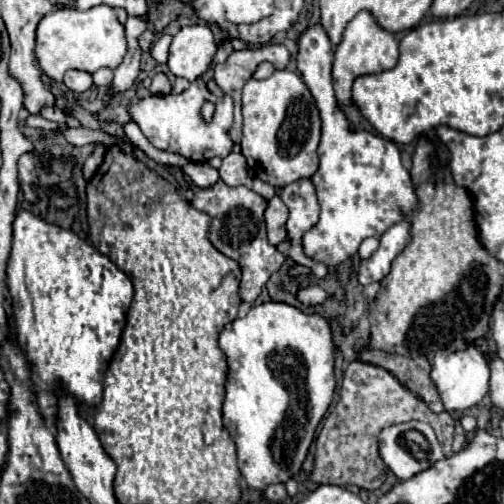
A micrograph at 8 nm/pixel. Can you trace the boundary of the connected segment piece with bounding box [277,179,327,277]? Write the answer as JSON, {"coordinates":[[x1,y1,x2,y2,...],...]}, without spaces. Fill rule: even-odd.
{"coordinates":[[311,179,295,181,287,185,283,191,283,201,289,207,289,221,287,221,287,239,277,247,283,255,291,257,295,263,313,271,315,277,325,277,327,267,303,253,303,235,311,231,319,221,319,201,317,191]]}

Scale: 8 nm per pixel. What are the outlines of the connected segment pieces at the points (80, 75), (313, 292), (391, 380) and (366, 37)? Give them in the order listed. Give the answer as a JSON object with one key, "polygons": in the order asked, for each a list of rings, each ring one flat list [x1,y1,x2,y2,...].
{"polygons":[[[67,71,63,83,65,83,71,91,75,91,75,93,83,93,83,91,87,91,87,89,93,85,93,79,91,79,91,75,85,73,85,71]],[[319,285,299,287,299,291,297,291,297,299,305,305,319,305,325,301,325,297,327,297,327,293]],[[361,361,349,363,341,385,341,399,335,411,329,413,329,417,325,419,323,429,317,437,315,465,309,475,309,481,331,483,339,487,357,485,367,491,377,489,385,481,385,473,387,473,387,467,377,451,377,433,383,427,389,427,393,423,405,423,411,419,429,423,435,429,439,443,443,445,443,455,445,457,453,455,451,441,453,441,455,421,447,411,439,415,433,413,419,395,409,391,389,371,377,365,369,365]],[[361,11,357,13,349,25,343,31,343,39,335,49,335,61,333,61,333,87,335,87,335,97,339,101,339,105,353,105,353,97,351,97,351,87,353,81,359,75,373,75,373,73,381,73,381,71,389,71,397,65,399,59,399,43,395,39,393,33,383,31,375,19,371,17,371,13]]]}

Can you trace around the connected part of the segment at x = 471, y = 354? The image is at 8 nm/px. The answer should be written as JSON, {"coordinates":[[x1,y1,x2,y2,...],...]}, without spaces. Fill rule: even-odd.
{"coordinates":[[473,343,469,345,451,345,435,353,431,379,439,389,441,401,447,411,465,411,475,407,487,393,489,393,489,365,487,359,475,349]]}

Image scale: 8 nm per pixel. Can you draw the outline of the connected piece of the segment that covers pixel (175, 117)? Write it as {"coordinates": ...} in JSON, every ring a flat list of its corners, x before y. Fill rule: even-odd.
{"coordinates":[[203,79,193,81,189,89,181,95,169,93,139,99,137,103,129,105,129,115,141,127,143,135,149,139,153,147,179,153,189,161,209,161,211,157,227,157,233,151,233,141,227,135,233,123,233,99,229,95,211,95],[205,101,211,101,215,105,215,115,211,121,205,121,201,117,201,107]]}

